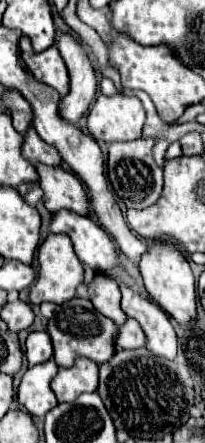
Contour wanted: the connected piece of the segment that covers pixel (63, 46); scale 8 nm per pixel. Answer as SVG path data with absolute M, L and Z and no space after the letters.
M68 34L56 38L56 46L66 62L68 74L70 74L70 92L64 96L58 104L60 108L60 118L68 124L78 124L80 118L86 114L90 108L90 102L96 96L96 74L86 58L82 46Z

